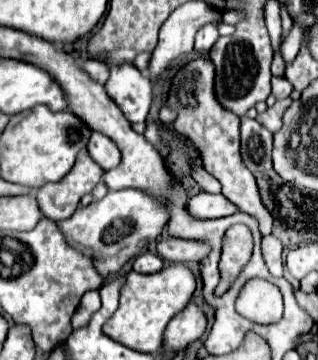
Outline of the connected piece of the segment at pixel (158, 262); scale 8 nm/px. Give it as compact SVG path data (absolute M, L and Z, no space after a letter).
M146 251L142 255L138 255L134 261L132 261L132 269L138 271L138 273L156 273L160 271L160 267L164 267L164 261L162 257Z

